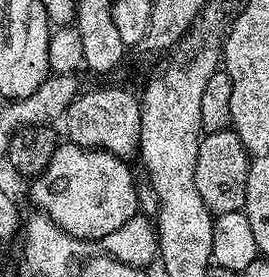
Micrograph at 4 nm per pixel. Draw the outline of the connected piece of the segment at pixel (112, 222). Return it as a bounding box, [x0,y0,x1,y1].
[29,143,139,241]

